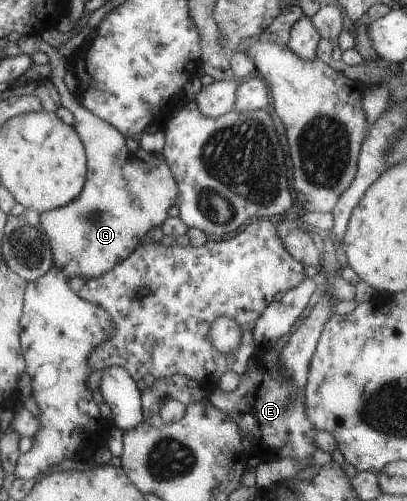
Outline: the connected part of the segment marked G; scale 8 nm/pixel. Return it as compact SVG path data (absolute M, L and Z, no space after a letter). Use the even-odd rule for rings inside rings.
M42 40L38 51L49 57L47 78L60 96L60 106L73 115L72 127L83 143L87 165L85 184L77 199L59 209L42 212L39 225L48 238L53 265L70 279L79 275L90 279L126 259L147 231L161 226L169 207L176 206L176 184L169 167L157 154L140 148L129 151L119 131L75 101L63 83L67 58Z

